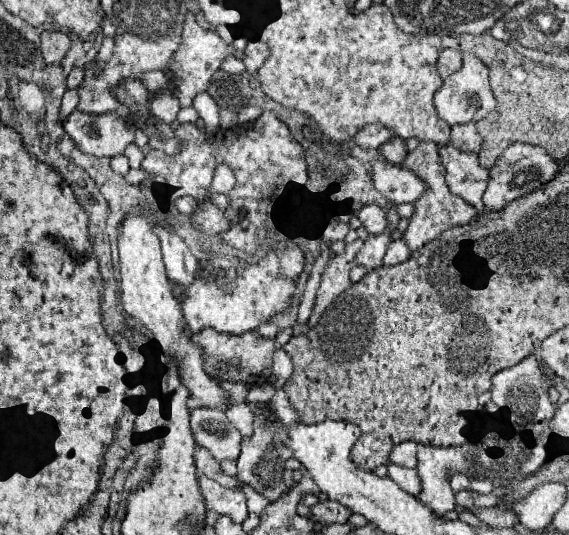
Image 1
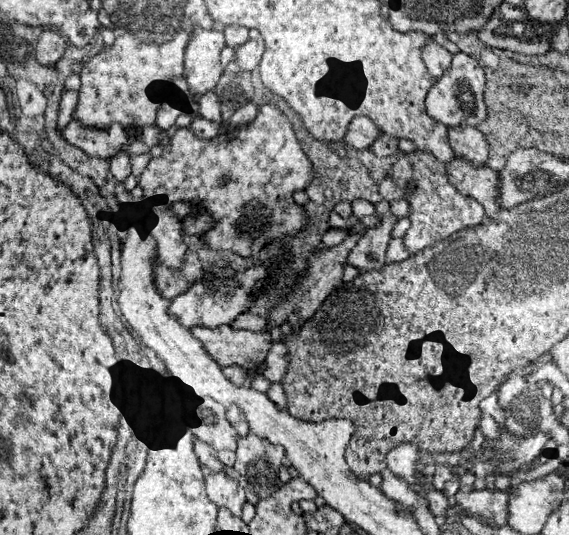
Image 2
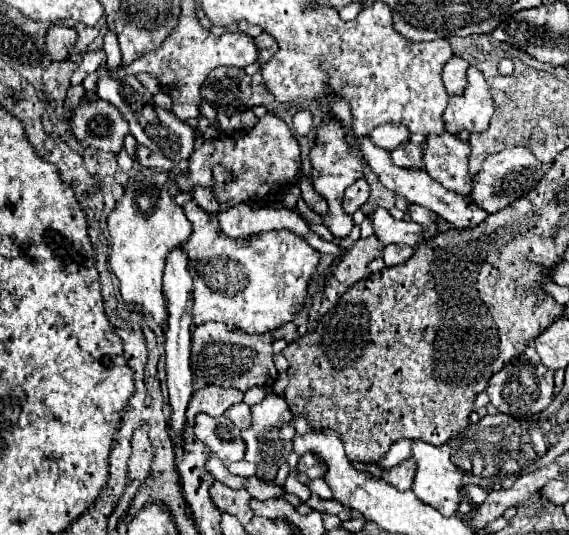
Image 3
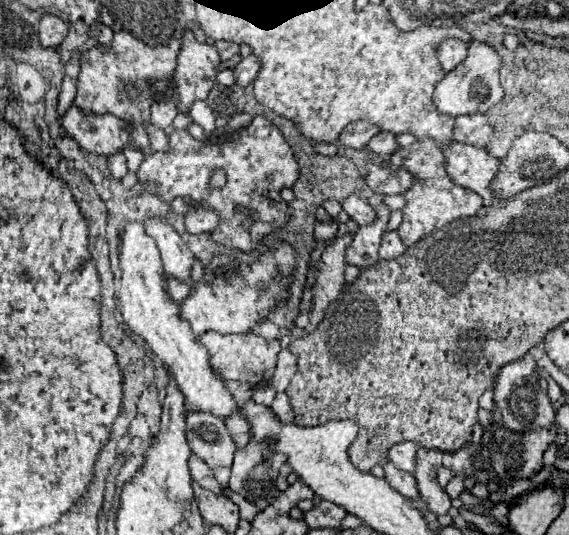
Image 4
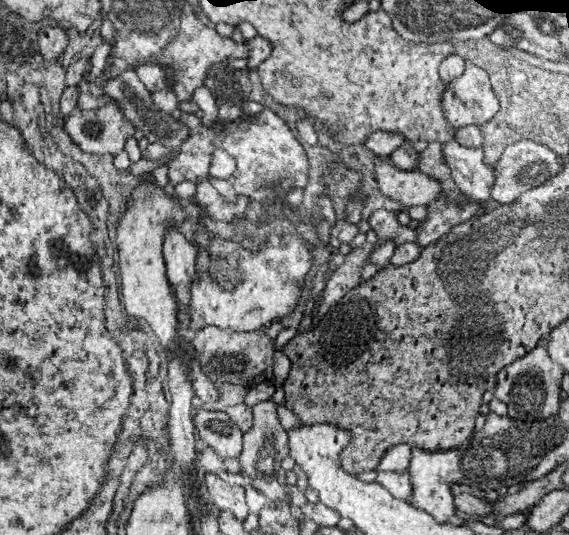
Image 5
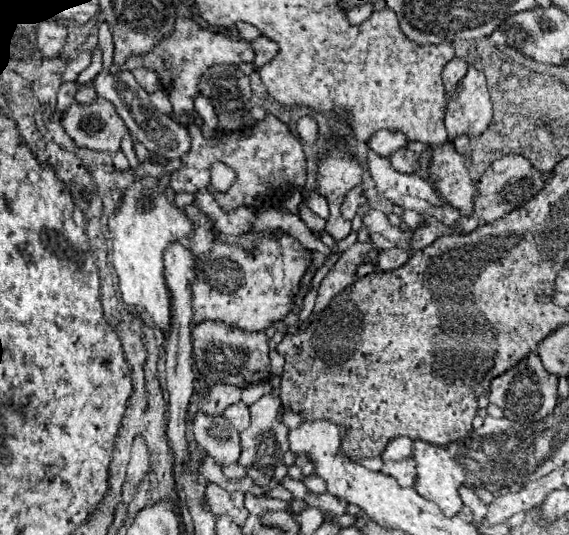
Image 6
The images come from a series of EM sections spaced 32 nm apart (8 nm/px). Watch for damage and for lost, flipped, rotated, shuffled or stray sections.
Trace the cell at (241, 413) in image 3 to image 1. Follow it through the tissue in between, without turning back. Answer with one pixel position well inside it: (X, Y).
(242, 418)

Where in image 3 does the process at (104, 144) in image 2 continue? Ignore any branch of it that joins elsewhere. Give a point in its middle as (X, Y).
(98, 124)

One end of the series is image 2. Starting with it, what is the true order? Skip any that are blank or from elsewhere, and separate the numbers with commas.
2, 4, 1, 5, 6, 3

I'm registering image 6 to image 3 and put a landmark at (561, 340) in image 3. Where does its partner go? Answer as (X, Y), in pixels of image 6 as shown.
(562, 343)

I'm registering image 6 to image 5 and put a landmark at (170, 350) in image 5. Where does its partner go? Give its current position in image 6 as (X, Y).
(169, 344)

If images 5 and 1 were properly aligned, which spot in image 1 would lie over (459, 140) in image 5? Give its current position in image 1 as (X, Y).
(453, 140)

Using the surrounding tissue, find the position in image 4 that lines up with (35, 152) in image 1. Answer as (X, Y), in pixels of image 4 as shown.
(36, 150)

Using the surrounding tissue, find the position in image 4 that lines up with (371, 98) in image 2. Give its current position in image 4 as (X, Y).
(369, 101)

